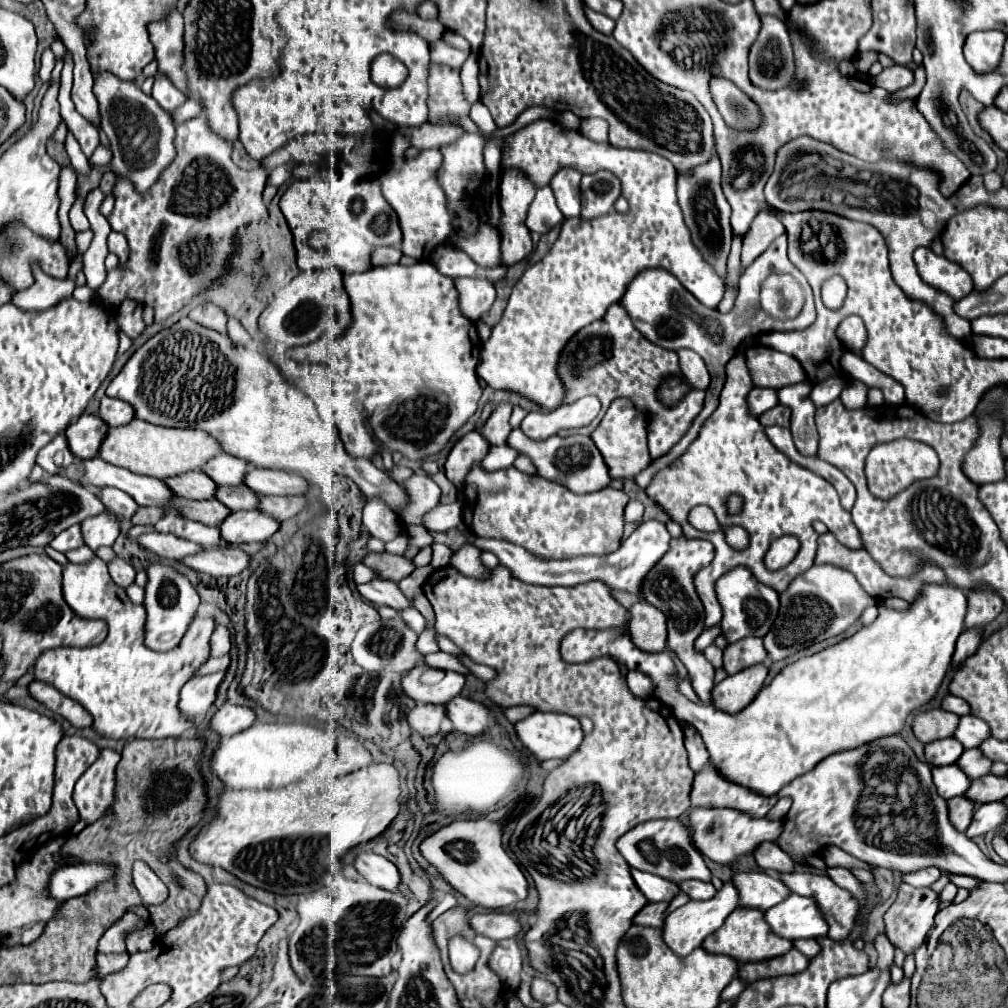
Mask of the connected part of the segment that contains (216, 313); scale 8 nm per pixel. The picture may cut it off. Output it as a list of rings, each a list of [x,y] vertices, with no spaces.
[[[212,303],[194,307],[194,309],[190,311],[190,315],[188,315],[188,317],[190,317],[192,321],[196,321],[196,323],[204,325],[204,327],[210,327],[210,329],[214,329],[214,331],[218,331],[218,333],[228,335],[228,329],[226,329],[228,317],[224,315],[224,311],[222,311],[222,309],[218,309],[218,307],[216,307],[216,305],[212,305]]]

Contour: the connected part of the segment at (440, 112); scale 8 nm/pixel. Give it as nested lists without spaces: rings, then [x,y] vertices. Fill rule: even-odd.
[[[430,65],[428,77],[428,109],[430,121],[442,119],[444,115],[468,115],[470,105],[464,101],[460,75],[454,69]]]

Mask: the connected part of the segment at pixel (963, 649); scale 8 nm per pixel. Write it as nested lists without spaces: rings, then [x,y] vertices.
[[[964,631],[958,637],[956,653],[954,653],[954,659],[952,659],[952,667],[956,667],[960,661],[964,661],[966,657],[970,657],[970,655],[976,653],[976,649],[980,645],[980,639],[982,639],[982,633],[984,631]]]

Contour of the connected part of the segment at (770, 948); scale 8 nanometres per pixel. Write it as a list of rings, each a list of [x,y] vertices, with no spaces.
[[[738,907],[732,911],[732,915],[728,915],[728,919],[724,921],[724,925],[710,933],[704,943],[702,949],[708,953],[720,953],[720,955],[728,955],[732,959],[736,959],[738,963],[752,963],[752,961],[766,961],[766,959],[774,959],[780,957],[784,953],[788,953],[792,949],[792,941],[782,939],[778,935],[774,935],[770,931],[770,927],[766,925],[762,911],[758,909],[748,909],[748,907]]]

